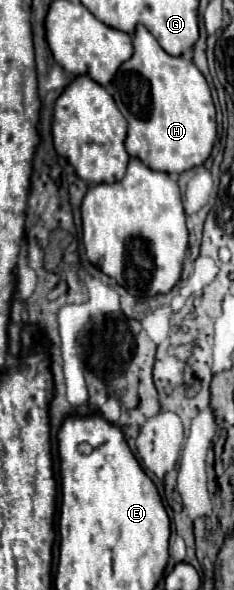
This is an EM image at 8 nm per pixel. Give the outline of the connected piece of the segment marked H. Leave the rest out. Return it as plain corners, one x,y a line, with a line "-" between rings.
137,26
133,46
133,56
107,86
129,124
125,140
129,156
167,174
183,174
201,166
211,156
217,140
215,106
205,76
189,58
169,56
145,26

